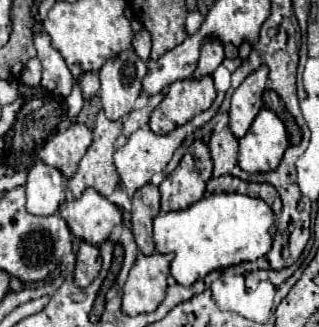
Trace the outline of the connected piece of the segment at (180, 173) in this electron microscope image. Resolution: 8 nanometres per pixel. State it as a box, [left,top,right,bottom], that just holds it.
[160,140,212,212]

